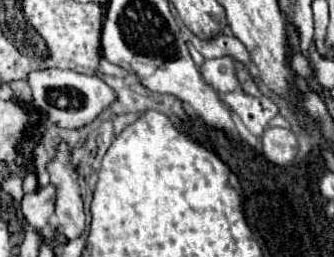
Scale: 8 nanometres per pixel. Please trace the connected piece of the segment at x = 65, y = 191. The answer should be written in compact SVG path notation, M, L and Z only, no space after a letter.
M59 144L57 158L49 164L51 182L57 186L57 220L61 232L75 240L85 232L85 212L77 184L77 170L71 166L71 154L65 144Z

